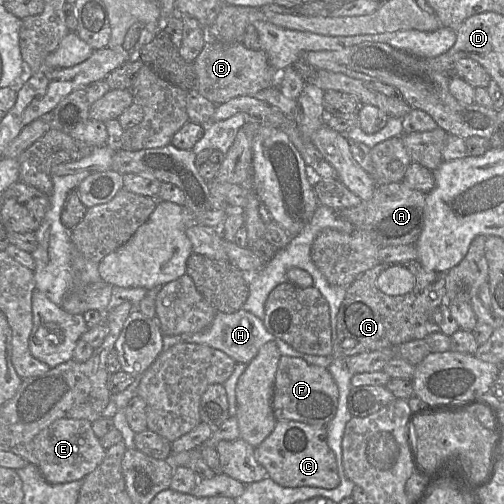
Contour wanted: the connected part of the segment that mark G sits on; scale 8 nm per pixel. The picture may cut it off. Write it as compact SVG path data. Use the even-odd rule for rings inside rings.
M418 260L381 263L362 273L348 286L337 314L337 340L342 356L347 358L385 347L394 347L440 332L440 326L434 321L434 313L440 311L440 305L445 302L445 279L446 273L428 271ZM394 265L402 265L415 277L415 286L407 294L391 296L376 287L378 276Z

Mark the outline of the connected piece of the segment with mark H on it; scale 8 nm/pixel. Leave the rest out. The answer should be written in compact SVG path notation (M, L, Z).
M240 309L237 312L230 314L217 311L211 326L203 332L195 334L181 334L174 336L164 335L163 350L166 350L180 342L207 345L209 347L224 352L226 355L228 355L236 362L233 373L224 382L224 384L222 384L225 388L228 398L229 416L236 416L237 402L235 389L237 381L239 377L242 375L242 373L245 371L247 364L257 355L259 349L265 343L274 342L277 345L281 355L302 358L311 365L317 365L327 368L334 361L333 355L309 355L295 350L292 346L290 346L283 340L269 333L264 326L263 320L259 319L258 317L244 309Z

